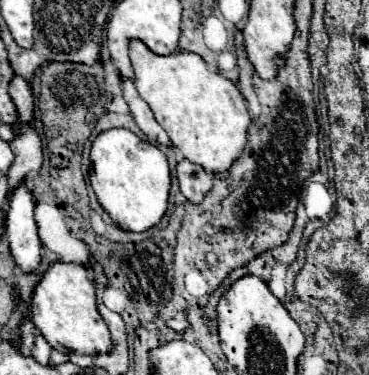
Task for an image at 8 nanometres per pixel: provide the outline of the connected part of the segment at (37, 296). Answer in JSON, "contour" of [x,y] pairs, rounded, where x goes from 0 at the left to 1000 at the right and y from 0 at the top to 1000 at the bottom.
{"contour":[[[157,696],[130,712],[87,787],[87,861],[146,931],[266,947],[293,941],[304,925],[298,883],[260,819],[255,749],[238,744],[228,707]]]}

